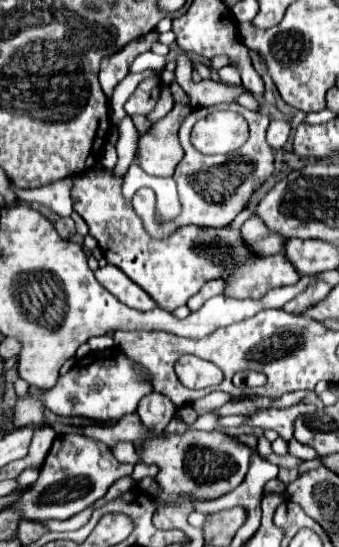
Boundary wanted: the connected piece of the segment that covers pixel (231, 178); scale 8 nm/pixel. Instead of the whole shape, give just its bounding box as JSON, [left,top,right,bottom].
[132,102,274,238]

